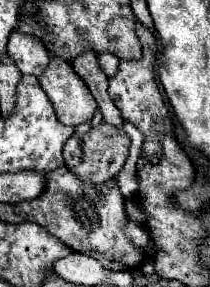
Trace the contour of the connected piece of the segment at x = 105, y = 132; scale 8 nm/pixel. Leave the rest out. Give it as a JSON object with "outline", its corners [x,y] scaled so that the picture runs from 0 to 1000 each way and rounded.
{"outline":[[[495,422],[429,449],[419,463],[400,470],[343,470],[324,484],[324,498],[305,505],[305,561],[314,561],[314,582],[371,617],[390,624],[400,638],[438,638],[438,645],[467,645],[467,638],[495,638],[533,617],[562,610],[562,596],[581,589],[600,547],[610,547],[610,519],[619,519],[619,484],[600,463],[571,463],[562,449],[505,436]]]}

